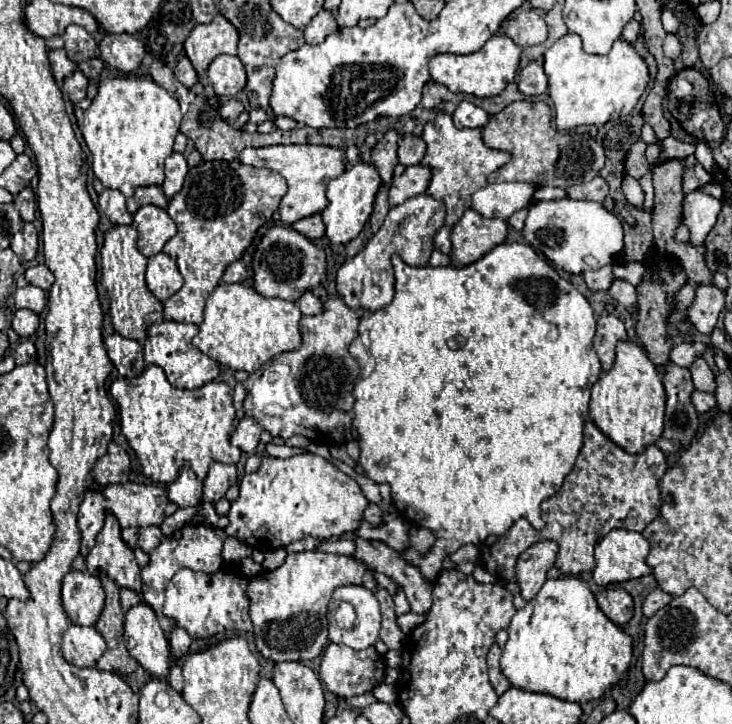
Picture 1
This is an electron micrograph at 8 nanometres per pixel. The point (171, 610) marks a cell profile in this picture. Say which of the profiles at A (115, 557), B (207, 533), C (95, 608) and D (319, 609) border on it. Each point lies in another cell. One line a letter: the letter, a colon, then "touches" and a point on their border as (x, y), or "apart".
A: apart
B: touches (170, 580)
C: apart
D: touches (249, 606)

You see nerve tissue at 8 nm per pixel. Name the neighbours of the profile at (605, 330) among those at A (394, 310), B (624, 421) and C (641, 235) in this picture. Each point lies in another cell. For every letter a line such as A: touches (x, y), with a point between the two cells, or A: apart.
A: touches (594, 348)
B: touches (615, 354)
C: apart

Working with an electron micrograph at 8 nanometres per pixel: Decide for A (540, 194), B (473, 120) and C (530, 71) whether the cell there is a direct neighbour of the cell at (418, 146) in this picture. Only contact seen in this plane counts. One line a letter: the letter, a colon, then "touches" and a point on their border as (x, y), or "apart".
A: apart
B: apart
C: apart

